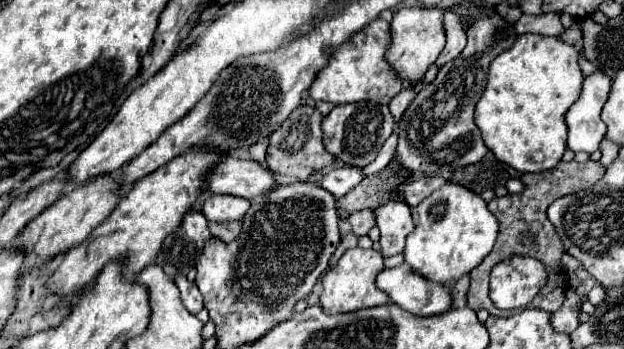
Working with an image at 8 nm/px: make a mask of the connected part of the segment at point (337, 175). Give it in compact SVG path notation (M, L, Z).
M343 167L343 169L333 169L321 179L321 187L327 189L335 199L347 195L359 181L363 179L359 167Z

